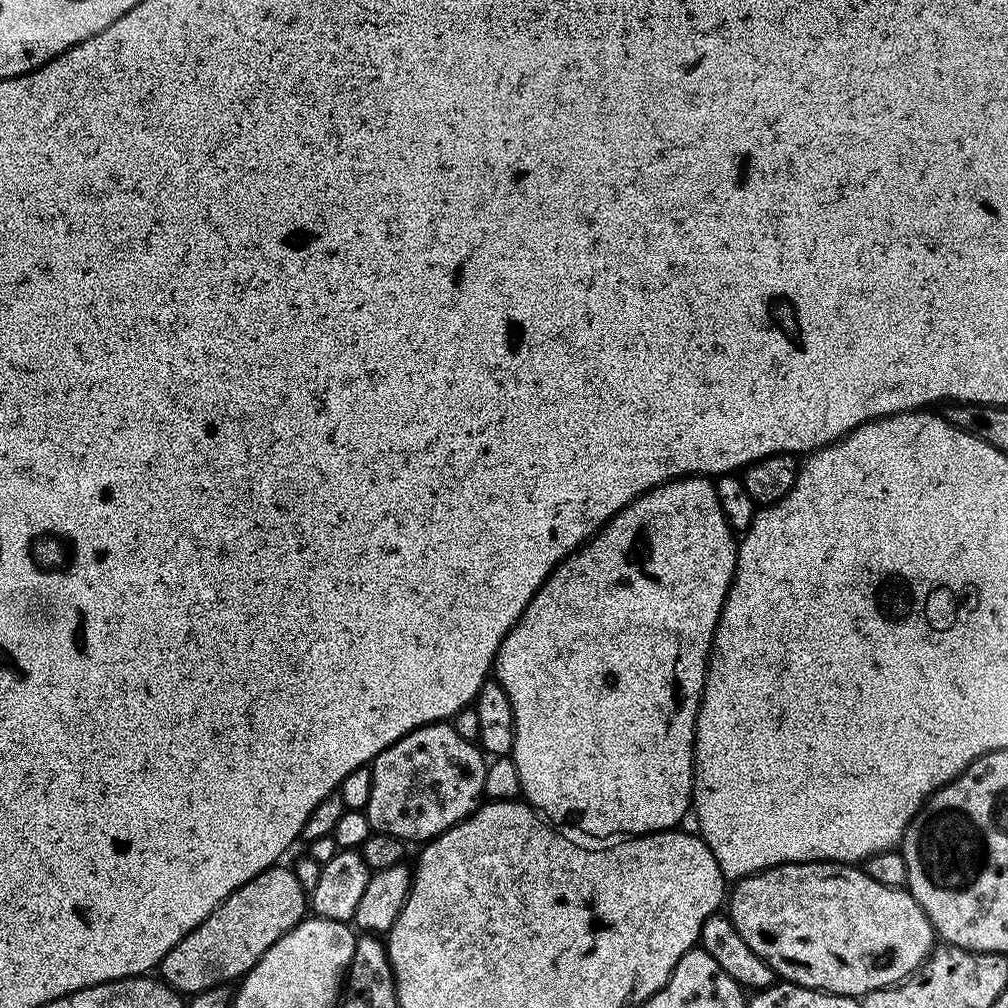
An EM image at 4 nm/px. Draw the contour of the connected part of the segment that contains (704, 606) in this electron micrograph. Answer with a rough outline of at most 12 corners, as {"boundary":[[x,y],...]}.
{"boundary":[[668,480],[496,651],[523,799],[672,830],[737,537]]}

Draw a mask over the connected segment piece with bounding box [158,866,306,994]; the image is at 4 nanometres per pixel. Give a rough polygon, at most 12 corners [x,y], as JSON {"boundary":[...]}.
{"boundary":[[291,867],[235,888],[160,959],[195,994],[236,982],[306,916]]}

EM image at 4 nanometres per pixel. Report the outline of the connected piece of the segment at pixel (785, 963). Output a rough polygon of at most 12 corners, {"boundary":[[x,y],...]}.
{"boundary":[[789,862],[735,881],[730,919],[781,981],[836,996],[934,947],[911,892]]}

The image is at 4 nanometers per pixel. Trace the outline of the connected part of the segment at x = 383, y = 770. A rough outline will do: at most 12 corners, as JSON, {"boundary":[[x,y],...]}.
{"boundary":[[451,723],[372,760],[373,832],[441,836],[476,811],[486,756]]}

